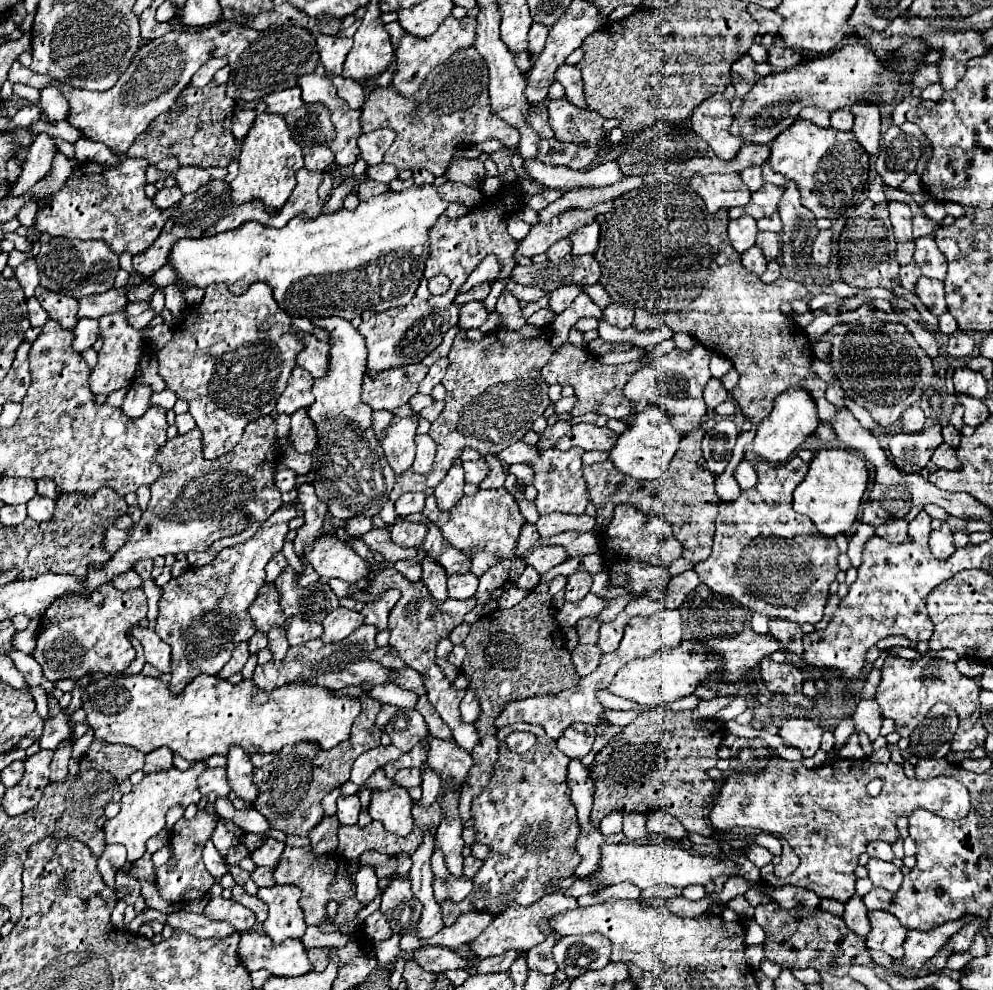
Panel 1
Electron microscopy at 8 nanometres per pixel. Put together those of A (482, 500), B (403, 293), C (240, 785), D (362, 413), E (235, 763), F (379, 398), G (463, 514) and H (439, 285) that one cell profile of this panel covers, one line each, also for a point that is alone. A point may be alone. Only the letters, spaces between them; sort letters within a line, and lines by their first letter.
A G
B
C E
D
F
H

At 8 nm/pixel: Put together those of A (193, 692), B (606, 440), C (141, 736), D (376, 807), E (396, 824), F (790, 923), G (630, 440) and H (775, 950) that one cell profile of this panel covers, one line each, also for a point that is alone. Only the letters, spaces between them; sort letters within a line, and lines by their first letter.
A C
B
D E
F H
G

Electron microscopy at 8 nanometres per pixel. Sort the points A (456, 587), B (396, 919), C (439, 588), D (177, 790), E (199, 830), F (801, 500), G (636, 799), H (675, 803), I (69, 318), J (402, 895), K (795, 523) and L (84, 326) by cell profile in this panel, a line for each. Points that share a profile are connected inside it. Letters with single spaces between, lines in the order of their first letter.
A
B J
C
D
E
F
G H
I
K
L

